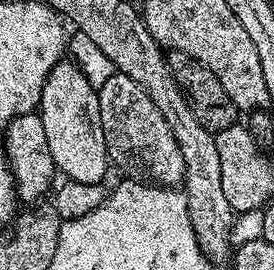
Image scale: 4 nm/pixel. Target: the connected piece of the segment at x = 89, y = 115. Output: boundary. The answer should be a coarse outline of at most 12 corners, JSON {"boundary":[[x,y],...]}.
{"boundary":[[54,65],[39,108],[53,166],[101,183],[111,171],[97,93]]}

